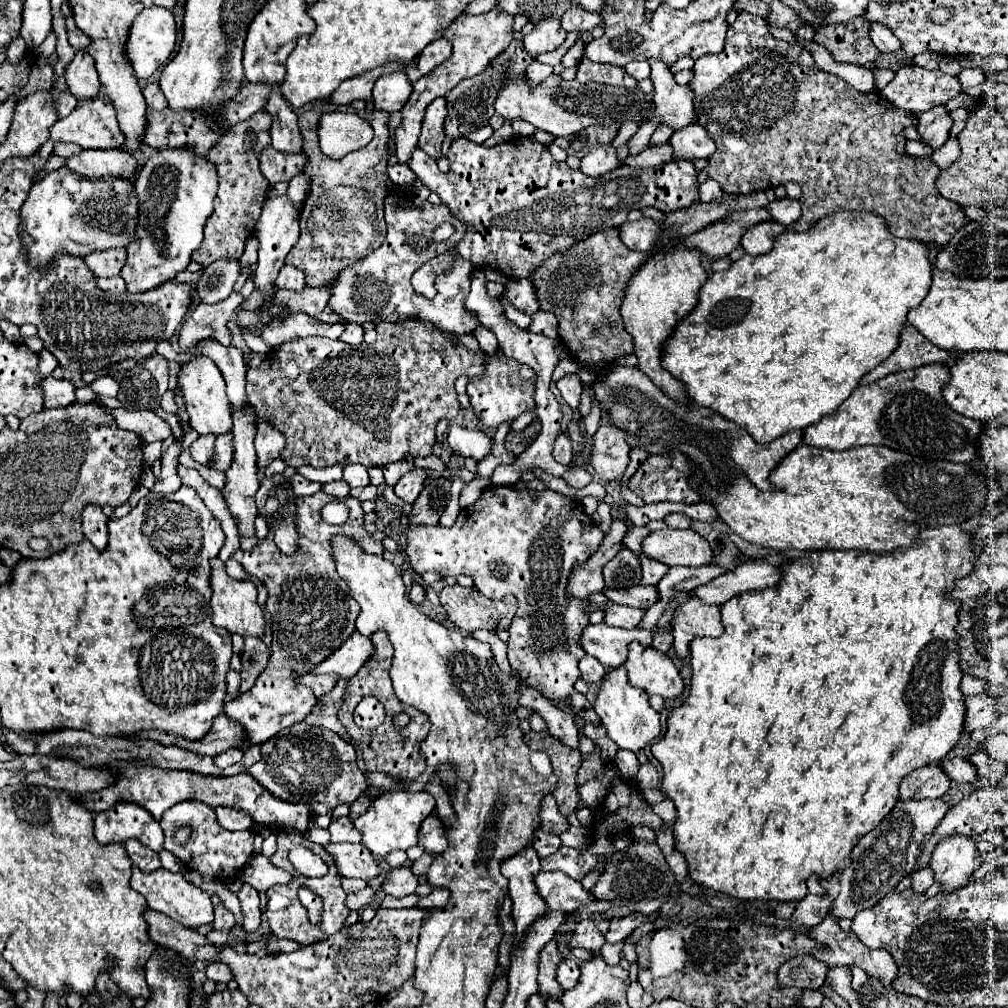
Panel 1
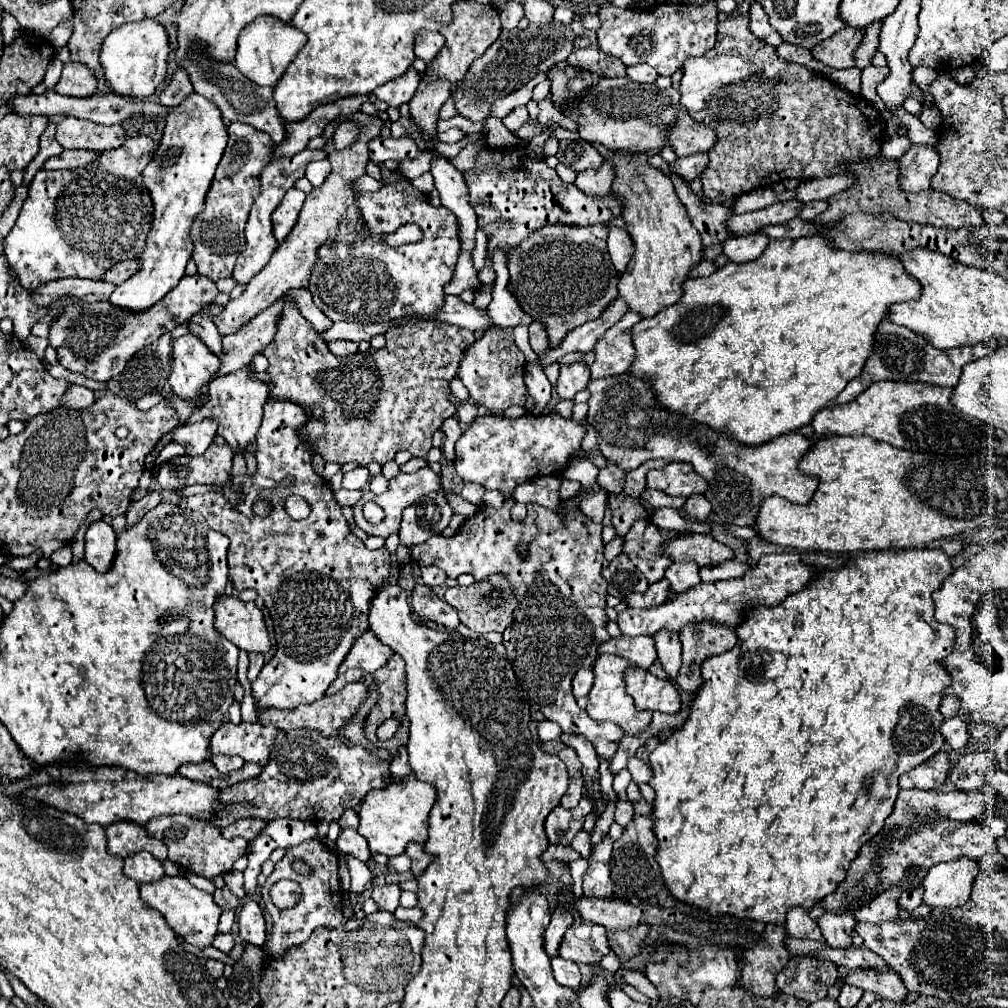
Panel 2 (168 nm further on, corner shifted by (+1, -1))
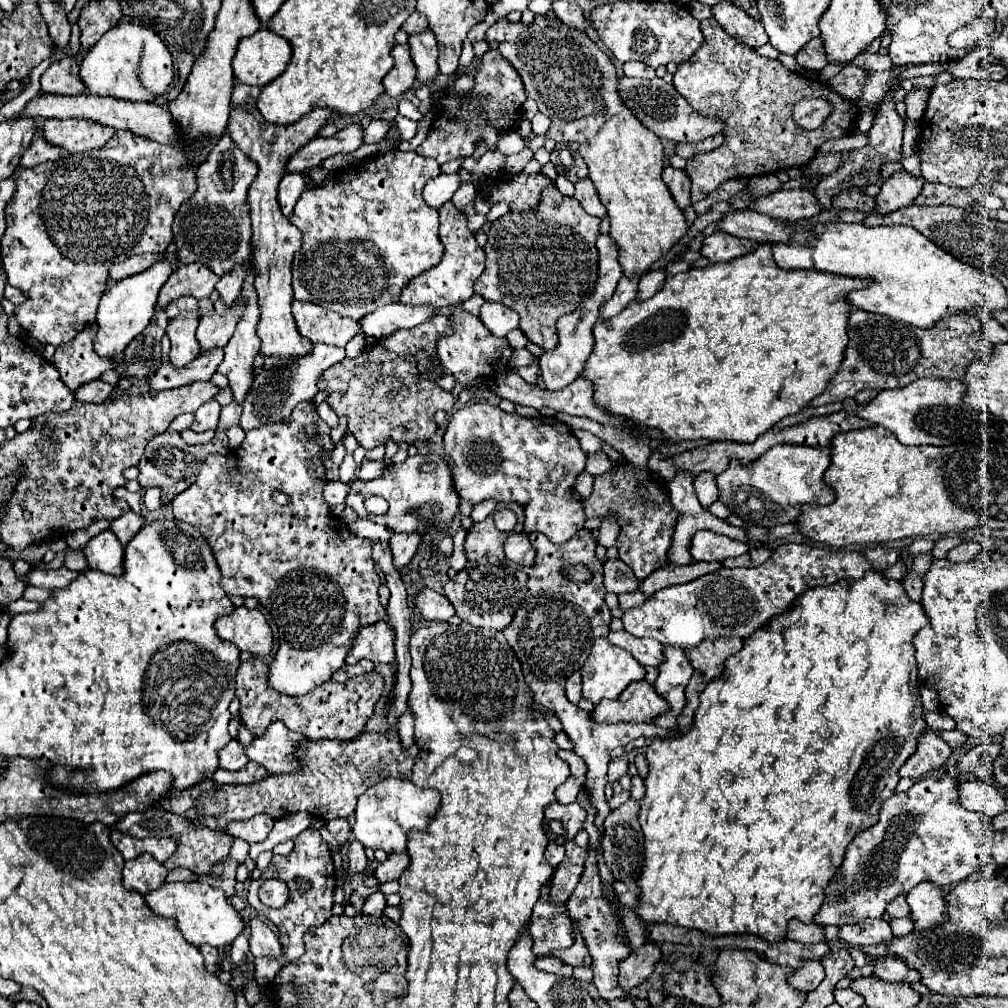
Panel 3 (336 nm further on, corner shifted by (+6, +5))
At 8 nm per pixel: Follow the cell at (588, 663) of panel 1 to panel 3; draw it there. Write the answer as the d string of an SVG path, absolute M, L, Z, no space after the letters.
M573 672L567 678L567 698L573 704L577 704L579 698L581 698L581 674L579 672Z

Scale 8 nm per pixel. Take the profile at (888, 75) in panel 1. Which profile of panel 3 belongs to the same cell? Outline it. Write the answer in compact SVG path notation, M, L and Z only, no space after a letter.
M885 34L879 52L875 52L875 54L869 54L869 52L857 54L853 60L849 60L849 66L857 66L857 68L861 68L865 72L883 72L883 70L893 68L893 62L891 62L891 58L887 54L889 42L891 42L891 38Z

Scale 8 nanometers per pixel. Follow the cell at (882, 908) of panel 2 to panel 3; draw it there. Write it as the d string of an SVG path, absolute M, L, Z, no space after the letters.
M865 918L857 924L845 924L839 928L839 938L845 942L853 942L859 946L879 944L893 936L891 926L883 918Z

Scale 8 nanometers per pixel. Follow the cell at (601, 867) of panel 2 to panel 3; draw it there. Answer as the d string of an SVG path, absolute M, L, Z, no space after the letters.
M585 788L579 790L579 796L577 796L577 804L581 808L585 808L587 812L587 818L585 818L585 830L589 834L589 848L587 848L587 862L585 862L585 870L581 874L581 880L577 884L577 888L573 890L569 902L567 902L567 910L569 910L569 916L571 918L577 918L581 922L581 934L585 938L585 944L589 946L589 954L593 958L593 984L595 988L599 990L599 996L605 1000L605 1002L611 1002L611 1000L617 1000L617 998L627 998L625 990L619 986L617 982L617 962L621 962L621 958L627 958L631 954L631 948L629 948L629 942L627 938L621 934L621 928L619 928L619 922L617 922L617 914L613 912L613 906L609 904L609 900L605 898L603 894L603 884L601 884L601 876L599 876L599 868L597 868L597 850L601 848L601 836L603 836L603 830L599 830L595 826L595 816L597 816L597 808L593 806L593 802L589 802L589 794Z

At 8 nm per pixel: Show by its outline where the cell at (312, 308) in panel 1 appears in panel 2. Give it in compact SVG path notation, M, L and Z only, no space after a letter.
M276 300L266 312L250 320L250 324L246 324L240 332L222 338L222 356L218 356L222 368L218 370L218 376L236 372L242 366L250 364L252 356L258 354L266 344L270 344L282 306L284 302Z

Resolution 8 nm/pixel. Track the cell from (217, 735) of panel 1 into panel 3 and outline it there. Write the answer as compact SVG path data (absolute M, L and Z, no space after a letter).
M273 722L263 736L253 738L253 742L249 746L243 746L243 750L251 762L257 762L271 774L281 774L297 770L293 750L299 740L303 740L301 734L285 728L283 722Z

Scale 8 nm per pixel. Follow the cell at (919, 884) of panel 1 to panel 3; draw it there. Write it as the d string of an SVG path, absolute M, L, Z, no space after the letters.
M897 896L893 902L889 902L887 906L887 914L893 916L893 918L903 918L903 916L909 916L909 904L905 902L905 896Z

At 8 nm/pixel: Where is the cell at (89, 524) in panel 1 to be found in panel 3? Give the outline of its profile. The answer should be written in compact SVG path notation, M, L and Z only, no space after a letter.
M103 530L93 536L87 546L83 548L89 568L101 570L105 574L121 574L123 566L123 546L119 544L117 536L111 530Z

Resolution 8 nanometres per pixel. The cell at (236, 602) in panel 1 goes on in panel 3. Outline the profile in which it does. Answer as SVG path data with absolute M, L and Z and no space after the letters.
M237 606L233 614L225 614L215 622L217 636L233 642L239 650L255 656L267 656L273 646L273 632L265 616L257 608Z

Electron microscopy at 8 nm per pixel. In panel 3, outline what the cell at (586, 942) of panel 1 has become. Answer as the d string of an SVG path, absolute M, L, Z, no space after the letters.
M573 920L573 932L575 932L575 942L573 942L573 946L555 950L553 956L561 958L563 962L569 962L571 966L581 966L581 964L583 964L583 966L589 966L589 964L591 964L591 954L589 954L587 946L585 946L585 940L583 940L581 932L579 932L577 920Z

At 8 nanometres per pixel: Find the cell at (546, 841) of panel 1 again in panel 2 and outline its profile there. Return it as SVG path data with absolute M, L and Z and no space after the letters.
M550 844L546 854L542 854L542 860L546 864L548 862L566 862L566 864L570 864L570 862L574 862L578 858L580 858L580 854L574 848L570 848L570 846L552 846Z

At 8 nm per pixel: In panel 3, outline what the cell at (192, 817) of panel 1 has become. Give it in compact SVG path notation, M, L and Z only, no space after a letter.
M145 810L145 812L133 812L133 814L125 814L125 818L121 818L121 822L117 822L115 826L117 830L131 834L135 838L175 838L177 840L177 850L175 854L165 862L165 868L189 868L195 874L203 876L209 874L211 868L217 862L223 862L229 856L231 844L233 844L233 836L229 836L227 832L217 832L217 830L209 830L205 826L201 826L201 822L189 822L187 818L181 818L177 814L171 814L167 810Z

